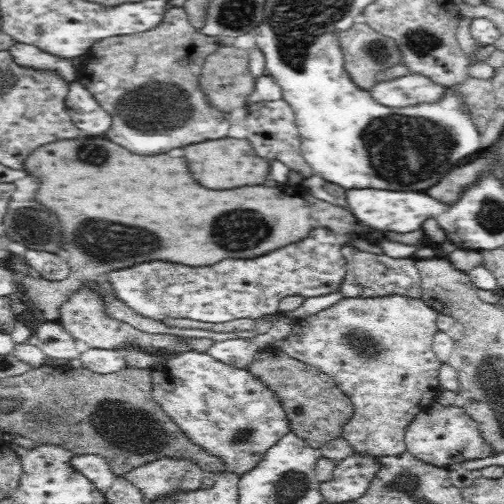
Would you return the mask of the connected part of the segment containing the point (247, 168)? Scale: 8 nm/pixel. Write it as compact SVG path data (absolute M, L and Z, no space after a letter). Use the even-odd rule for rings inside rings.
M233 135L224 140L206 140L192 146L182 146L182 158L190 172L190 178L208 190L228 190L234 186L252 186L264 180L266 164L252 150L246 139L236 139Z

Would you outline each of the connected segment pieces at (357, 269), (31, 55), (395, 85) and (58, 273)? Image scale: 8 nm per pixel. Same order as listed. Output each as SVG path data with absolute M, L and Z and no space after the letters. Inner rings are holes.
M343 246L341 253L344 261L346 261L346 273L344 273L342 284L340 284L337 291L340 292L340 296L344 296L343 298L368 298L395 294L421 298L420 274L415 267L414 259L395 259L384 253L378 255L364 252L352 246Z
M19 43L16 49L13 49L14 59L22 65L35 67L48 67L62 71L68 82L72 78L78 78L73 68L69 65L69 59L52 54L36 45Z
M410 74L377 81L369 93L376 102L394 108L436 100L442 89L442 85L434 84L420 74Z
M28 248L21 260L42 278L52 282L60 282L69 275L68 261L56 252L49 253Z

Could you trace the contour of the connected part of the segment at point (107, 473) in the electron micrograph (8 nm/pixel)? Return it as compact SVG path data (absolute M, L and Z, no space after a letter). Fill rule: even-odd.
M99 454L76 455L73 465L104 494L117 478L110 468L110 461Z

